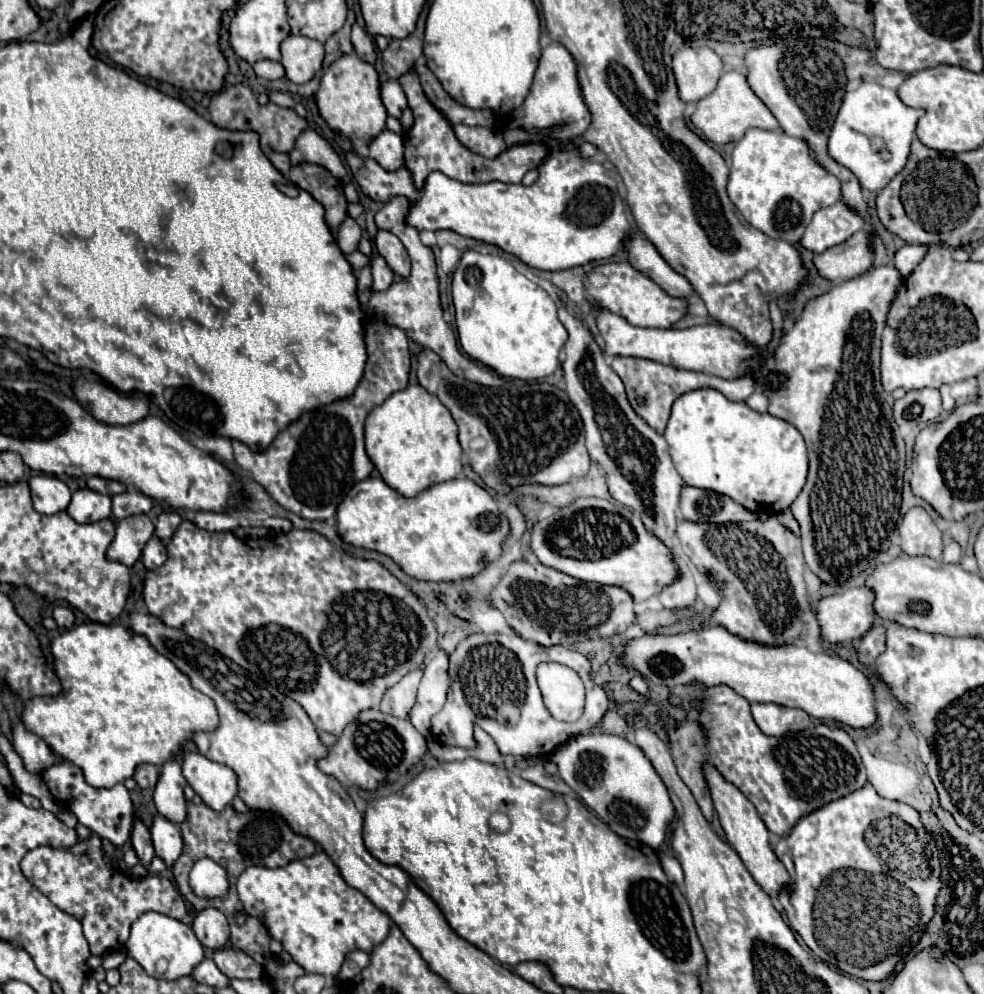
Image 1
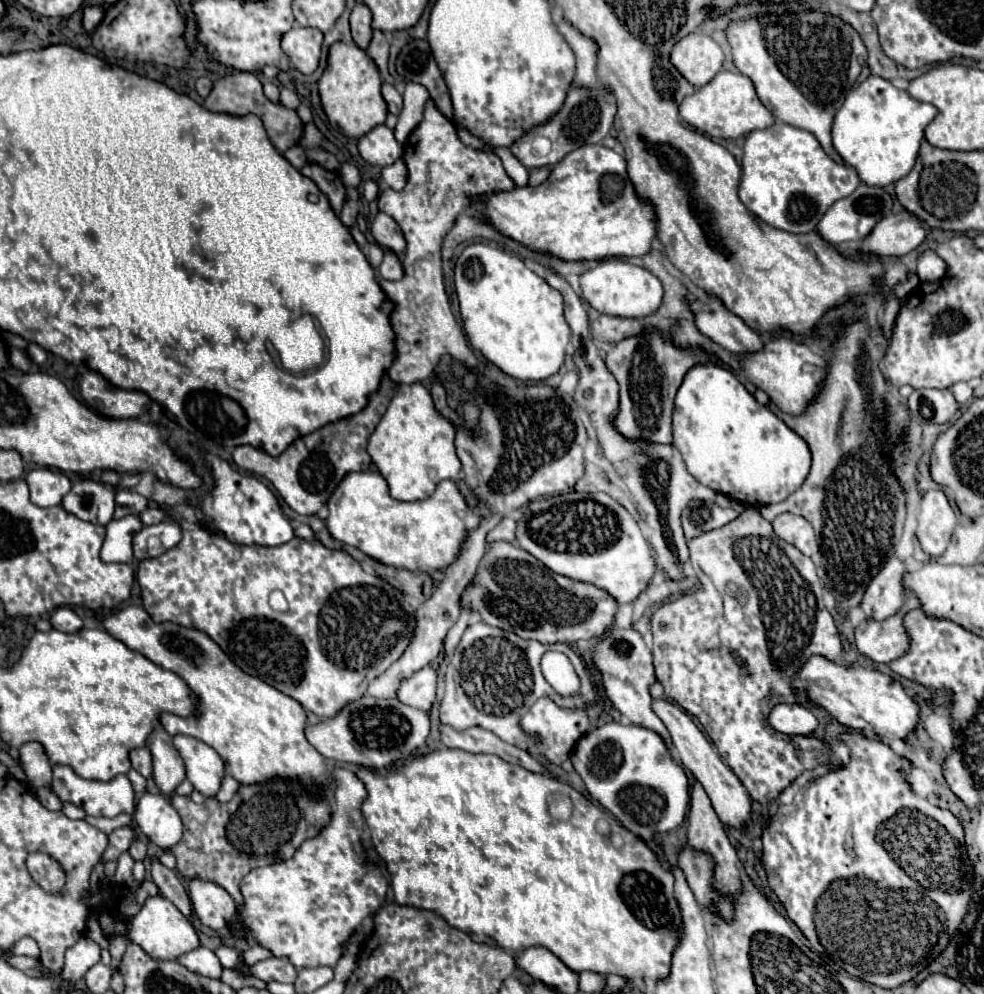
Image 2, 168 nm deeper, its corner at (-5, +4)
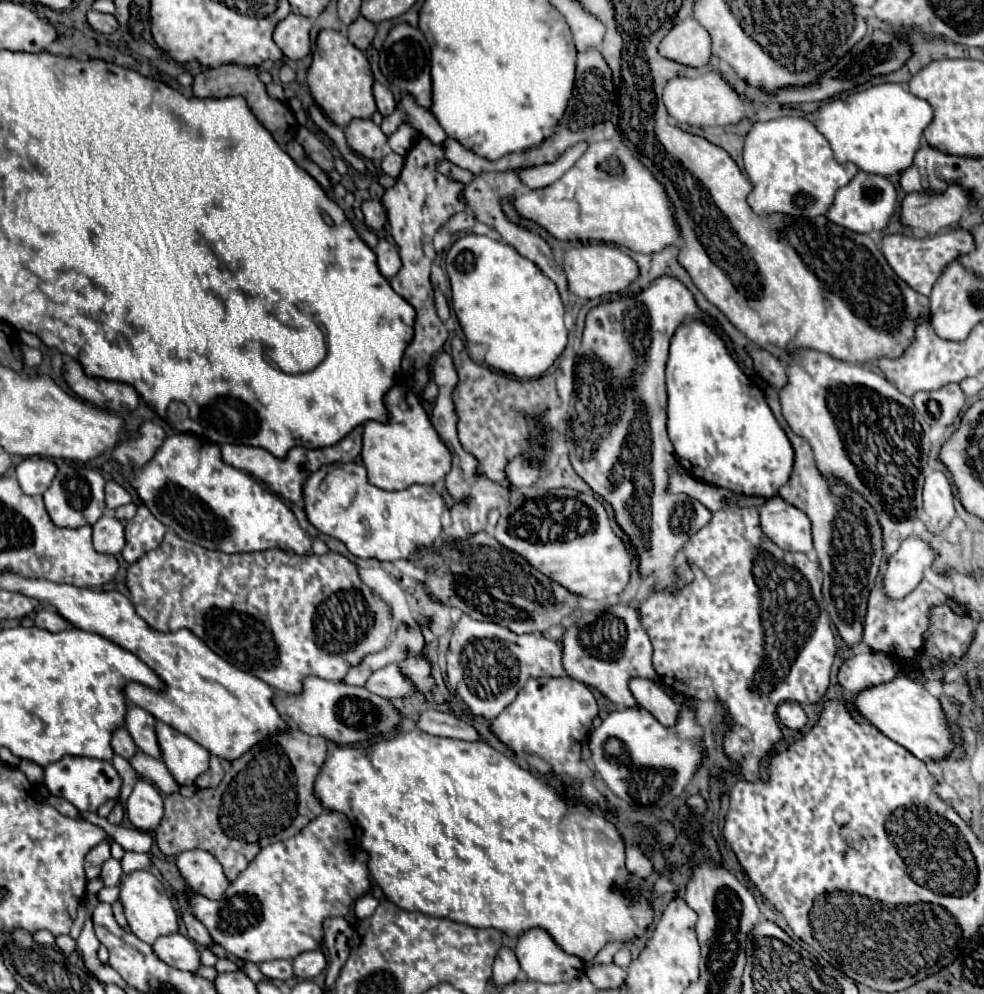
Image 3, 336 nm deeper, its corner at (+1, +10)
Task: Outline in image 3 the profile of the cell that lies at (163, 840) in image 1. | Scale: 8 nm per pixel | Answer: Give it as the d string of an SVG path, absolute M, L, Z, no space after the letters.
M138 779L126 801L126 813L134 827L142 831L154 831L164 813L160 791L150 781Z

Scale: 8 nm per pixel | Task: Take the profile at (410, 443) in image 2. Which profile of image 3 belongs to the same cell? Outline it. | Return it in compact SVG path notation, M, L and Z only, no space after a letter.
M410 383L394 385L386 395L386 407L390 411L390 421L388 423L380 423L380 421L366 421L364 423L362 461L364 461L364 467L368 471L368 481L372 485L380 487L380 489L386 489L386 491L406 489L414 483L432 487L438 481L442 481L446 477L446 473L450 471L450 451L446 449L446 445L442 445L442 441L438 441L438 433L432 427L430 417L424 411L420 399L412 393L412 385Z

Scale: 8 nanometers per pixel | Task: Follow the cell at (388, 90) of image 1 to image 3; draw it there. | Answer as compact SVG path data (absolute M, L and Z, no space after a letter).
M374 83L374 99L376 99L378 111L382 113L382 117L388 117L390 113L394 113L396 103L394 103L394 97L392 97L392 93L388 91L386 85Z

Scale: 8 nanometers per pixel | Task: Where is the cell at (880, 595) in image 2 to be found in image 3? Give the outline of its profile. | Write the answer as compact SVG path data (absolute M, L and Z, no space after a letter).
M906 539L894 553L894 557L890 557L890 561L886 563L886 593L890 593L890 597L894 599L906 597L910 591L918 587L918 583L924 579L924 571L932 567L936 559L938 551L932 549L924 539Z

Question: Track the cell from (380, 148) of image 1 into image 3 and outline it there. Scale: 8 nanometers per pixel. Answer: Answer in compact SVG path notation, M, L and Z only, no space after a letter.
M354 119L344 127L344 135L348 145L366 159L382 159L386 135L378 125L374 125L370 119Z

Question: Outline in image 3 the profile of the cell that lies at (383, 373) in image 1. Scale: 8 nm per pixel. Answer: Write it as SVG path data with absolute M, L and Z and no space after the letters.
M356 427L350 435L346 435L342 441L338 441L332 447L326 449L304 449L304 447L294 447L286 459L278 459L272 453L268 453L262 447L252 447L252 445L222 445L222 461L250 473L252 477L260 479L272 493L280 495L282 499L288 501L300 501L302 499L302 485L306 477L316 471L322 463L346 463L358 457L362 451L362 427Z

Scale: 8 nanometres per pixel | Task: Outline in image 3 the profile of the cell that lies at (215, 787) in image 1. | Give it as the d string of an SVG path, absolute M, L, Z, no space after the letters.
M156 721L156 737L162 751L162 761L180 785L194 785L196 777L208 769L210 753L194 739L178 733L174 727Z

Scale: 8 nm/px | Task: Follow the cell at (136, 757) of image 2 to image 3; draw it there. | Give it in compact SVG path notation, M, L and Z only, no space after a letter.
M118 727L114 733L112 733L112 749L116 755L124 757L124 759L130 759L134 753L136 753L136 745L134 745L134 739L130 737L130 733L124 729L124 727Z

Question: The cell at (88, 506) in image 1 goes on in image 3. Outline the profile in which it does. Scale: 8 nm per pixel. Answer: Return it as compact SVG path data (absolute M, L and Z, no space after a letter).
M58 461L58 473L44 493L46 511L56 527L94 525L104 513L104 477L94 469L80 469L66 461Z

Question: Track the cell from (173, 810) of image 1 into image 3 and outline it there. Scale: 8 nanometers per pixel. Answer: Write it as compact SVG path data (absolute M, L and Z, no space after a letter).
M130 705L126 711L126 717L124 717L124 725L126 725L128 733L132 735L136 747L140 751L144 751L146 755L160 757L158 741L154 737L154 723L156 723L156 719L146 709L136 707L136 705Z

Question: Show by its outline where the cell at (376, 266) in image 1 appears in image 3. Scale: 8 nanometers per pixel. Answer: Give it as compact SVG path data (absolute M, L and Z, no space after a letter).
M380 239L378 245L376 245L376 257L378 257L378 267L380 267L380 273L390 279L398 273L398 269L402 267L400 263L400 255L398 255L398 247L392 245L390 241L386 239Z

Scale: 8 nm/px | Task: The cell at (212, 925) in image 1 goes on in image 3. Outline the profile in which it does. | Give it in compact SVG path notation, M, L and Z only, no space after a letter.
M190 849L178 855L178 869L188 887L210 899L222 897L228 879L218 859L204 849Z

